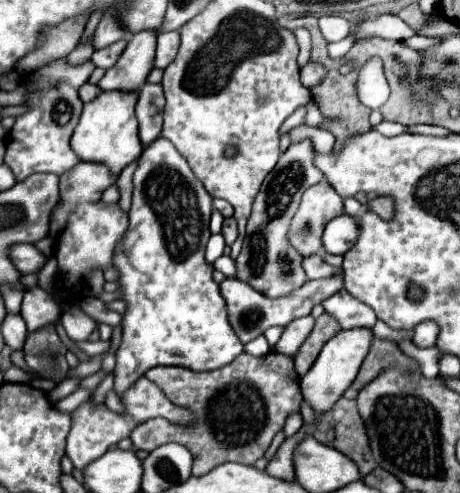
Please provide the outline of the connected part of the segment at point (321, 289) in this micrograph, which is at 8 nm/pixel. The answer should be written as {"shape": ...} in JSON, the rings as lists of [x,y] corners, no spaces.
{"shape":[[[342,275],[340,277],[324,277],[324,279],[306,281],[300,289],[296,289],[296,293],[290,293],[286,297],[278,297],[278,299],[270,299],[270,297],[264,297],[262,293],[258,293],[256,289],[252,289],[248,283],[244,283],[240,279],[224,279],[220,283],[220,293],[226,301],[226,313],[228,313],[228,321],[234,329],[234,333],[238,335],[238,339],[242,343],[248,343],[248,341],[256,339],[258,335],[262,335],[268,327],[274,327],[274,325],[284,327],[298,317],[310,315],[314,305],[320,305],[324,299],[332,297],[342,287],[344,287],[344,277]]]}

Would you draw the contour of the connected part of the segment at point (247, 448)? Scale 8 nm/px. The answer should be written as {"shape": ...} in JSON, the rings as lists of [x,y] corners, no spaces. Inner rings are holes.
{"shape":[[[274,351],[264,357],[240,353],[232,363],[228,363],[226,367],[214,369],[212,373],[196,373],[196,371],[184,369],[184,367],[152,367],[146,373],[146,377],[152,383],[160,385],[160,389],[164,389],[164,395],[174,405],[190,407],[196,413],[198,423],[196,423],[196,427],[186,429],[186,427],[172,425],[162,417],[158,417],[158,419],[154,417],[154,419],[148,419],[148,421],[136,425],[136,429],[130,433],[132,445],[134,445],[134,449],[146,449],[146,451],[152,451],[164,443],[180,443],[180,445],[188,447],[188,451],[194,457],[194,465],[192,465],[194,477],[200,477],[226,461],[236,461],[236,463],[244,463],[244,465],[256,463],[256,459],[260,459],[266,453],[266,449],[270,447],[274,435],[284,427],[286,417],[292,411],[300,411],[300,401],[302,401],[300,381],[294,371],[294,359],[288,355],[274,353]]]}

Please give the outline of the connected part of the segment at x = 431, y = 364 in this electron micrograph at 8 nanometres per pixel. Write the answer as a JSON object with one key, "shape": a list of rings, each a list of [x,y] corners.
{"shape":[[[402,340],[400,341],[400,349],[408,357],[412,357],[412,359],[416,359],[420,363],[424,377],[436,377],[438,375],[438,361],[440,361],[440,355],[442,355],[442,351],[438,347],[420,349],[420,347],[412,345],[410,340]]]}

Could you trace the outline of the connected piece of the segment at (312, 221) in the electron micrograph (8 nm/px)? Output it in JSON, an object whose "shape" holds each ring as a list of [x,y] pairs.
{"shape":[[[328,181],[312,185],[304,191],[302,203],[290,221],[288,241],[302,257],[322,251],[324,225],[342,211],[342,197],[328,185]]]}

